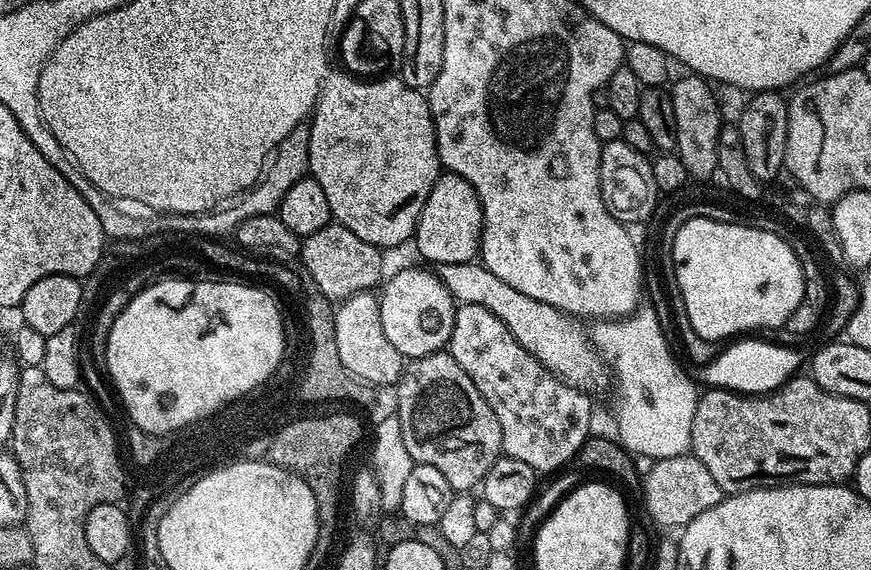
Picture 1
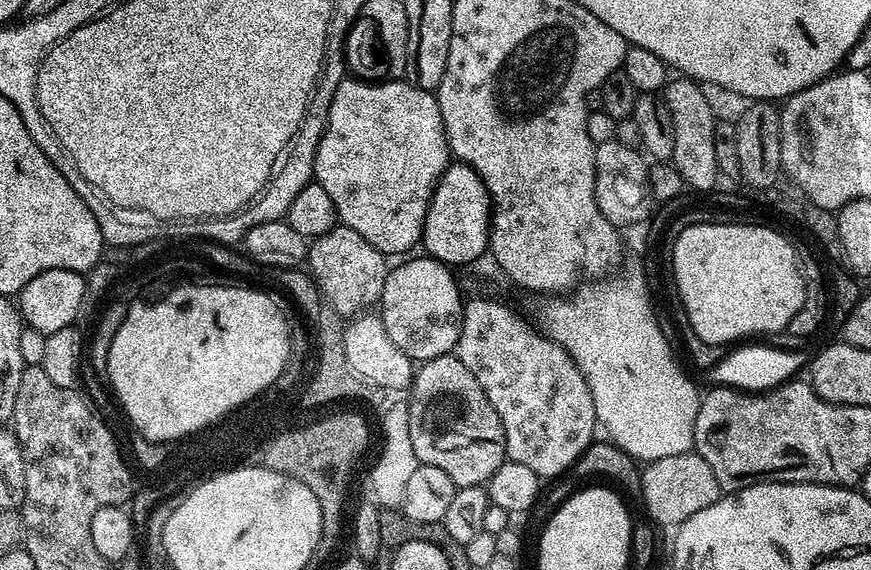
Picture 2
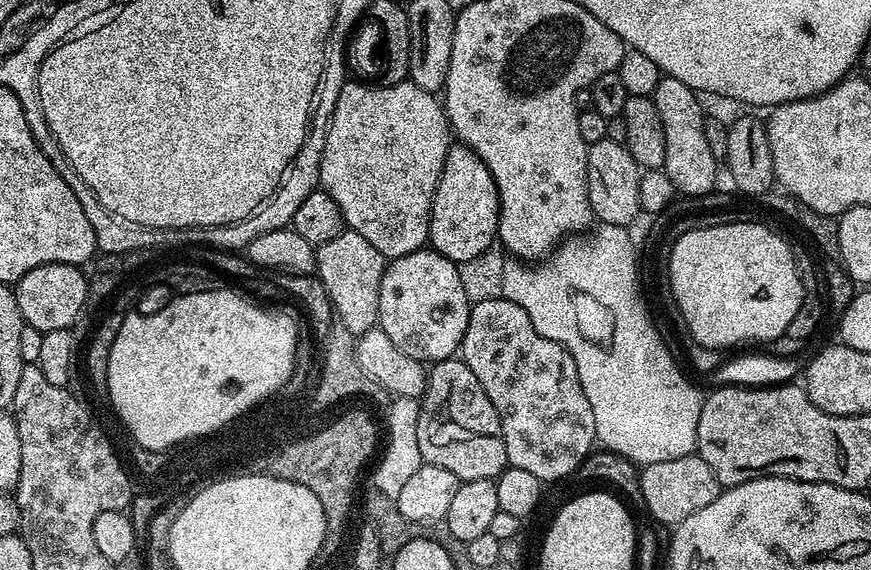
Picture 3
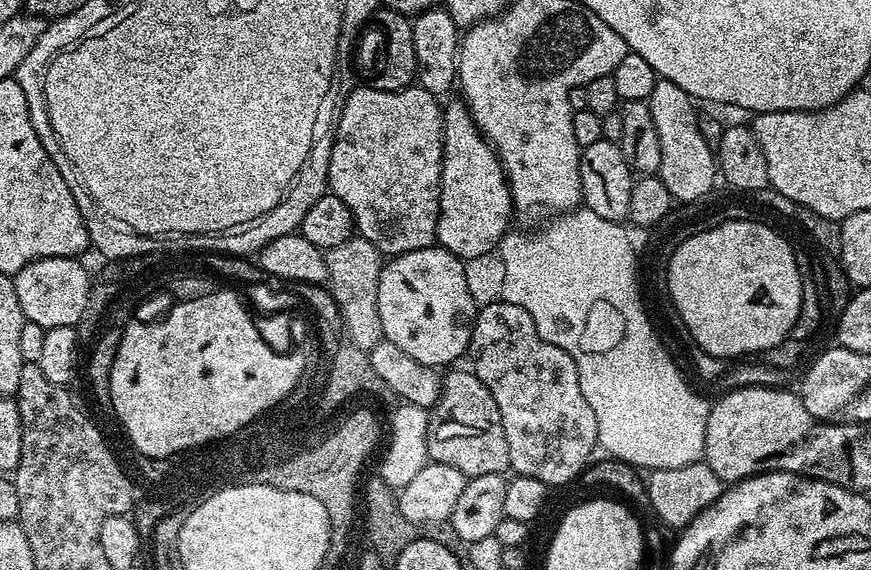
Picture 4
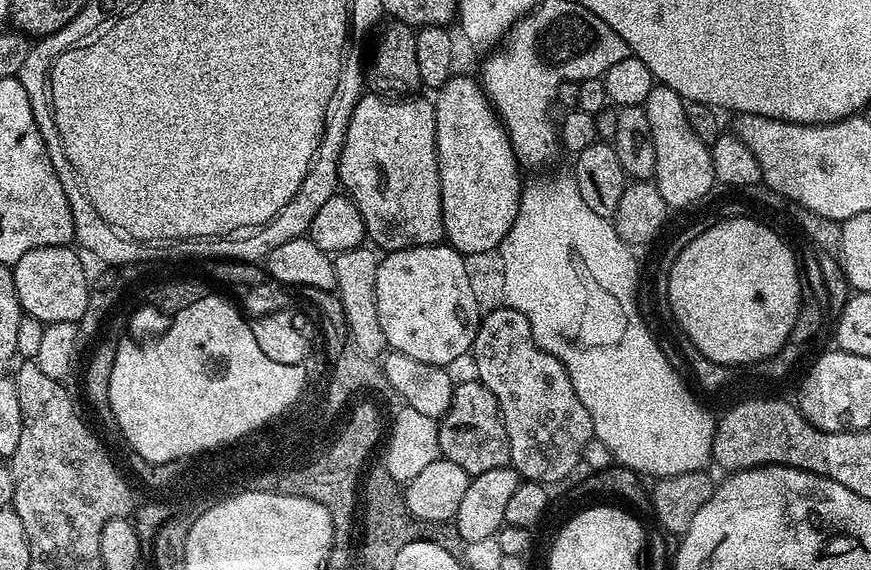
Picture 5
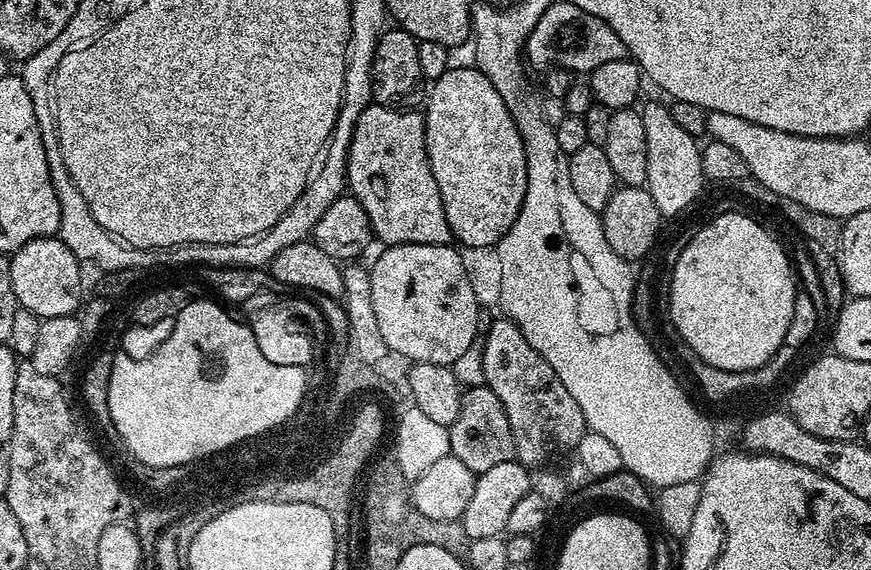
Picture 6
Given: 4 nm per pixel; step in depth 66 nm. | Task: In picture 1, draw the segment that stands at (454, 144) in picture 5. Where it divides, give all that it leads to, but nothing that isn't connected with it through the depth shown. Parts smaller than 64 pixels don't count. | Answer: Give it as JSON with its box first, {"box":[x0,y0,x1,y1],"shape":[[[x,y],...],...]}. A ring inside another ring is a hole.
{"box":[414,171,483,266],"shape":[[[445,171],[434,182],[433,189],[422,206],[416,223],[414,245],[432,266],[442,263],[470,263],[479,257],[483,225],[482,206],[470,182],[466,182],[466,178],[458,174]]]}

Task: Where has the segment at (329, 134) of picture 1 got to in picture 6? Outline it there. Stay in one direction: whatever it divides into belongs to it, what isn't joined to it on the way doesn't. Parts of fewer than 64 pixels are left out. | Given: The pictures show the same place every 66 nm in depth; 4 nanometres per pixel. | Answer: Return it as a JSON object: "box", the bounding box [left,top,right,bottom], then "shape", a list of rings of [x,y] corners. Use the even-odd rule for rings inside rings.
{"box":[347,103,454,245],"shape":[[[371,103],[356,120],[354,134],[348,151],[347,191],[366,210],[370,218],[373,237],[381,240],[381,245],[446,245],[452,244],[454,237],[450,224],[446,220],[445,207],[438,191],[438,184],[430,168],[429,156],[426,154],[425,122],[423,115],[416,110],[387,108],[378,103]]]}

